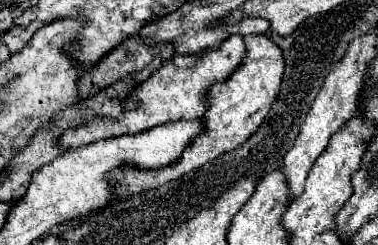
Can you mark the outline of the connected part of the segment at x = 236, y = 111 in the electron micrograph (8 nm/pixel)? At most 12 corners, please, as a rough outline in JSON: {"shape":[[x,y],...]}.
{"shape":[[249,34],[243,66],[209,90],[205,132],[163,170],[115,170],[117,198],[175,180],[243,144],[285,74],[283,50]]}

